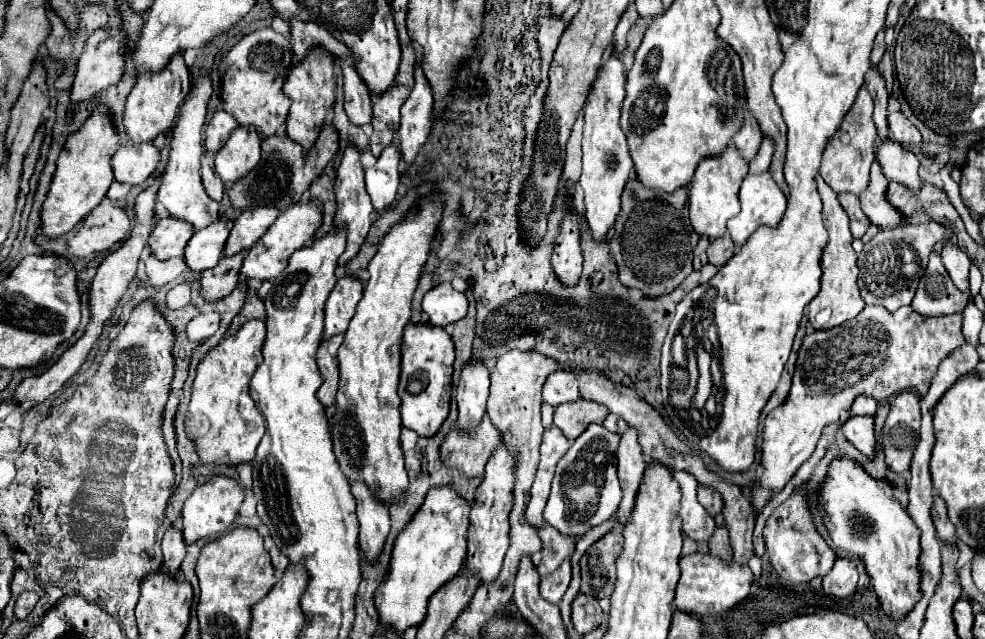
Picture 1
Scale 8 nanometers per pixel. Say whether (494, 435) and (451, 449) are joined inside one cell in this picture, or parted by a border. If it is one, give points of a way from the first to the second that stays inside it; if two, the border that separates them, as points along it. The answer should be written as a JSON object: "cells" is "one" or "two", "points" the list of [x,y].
{"cells":"one","points":[[470,443]]}

